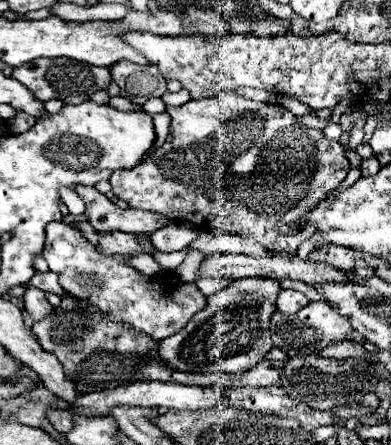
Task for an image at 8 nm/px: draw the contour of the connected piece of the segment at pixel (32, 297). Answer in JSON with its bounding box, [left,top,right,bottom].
[23,286,53,320]

